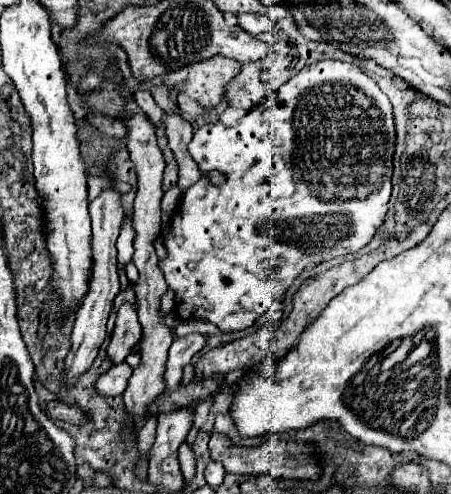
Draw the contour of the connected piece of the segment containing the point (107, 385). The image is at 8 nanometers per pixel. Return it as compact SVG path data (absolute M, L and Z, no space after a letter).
M121 362L117 366L111 366L109 372L105 372L99 380L97 380L97 392L101 392L103 396L119 396L123 394L123 390L127 388L127 382L131 378L131 366Z

